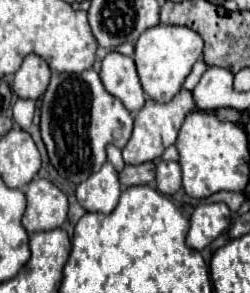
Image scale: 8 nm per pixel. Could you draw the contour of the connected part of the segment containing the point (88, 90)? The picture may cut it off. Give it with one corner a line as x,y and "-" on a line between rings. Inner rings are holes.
94,70
80,74
52,74
48,90
42,96
40,132
46,144
52,166
58,174
74,184
84,182
92,172
98,172
106,162
106,146
116,144
124,148
132,134
132,116
124,104
114,104
100,76

